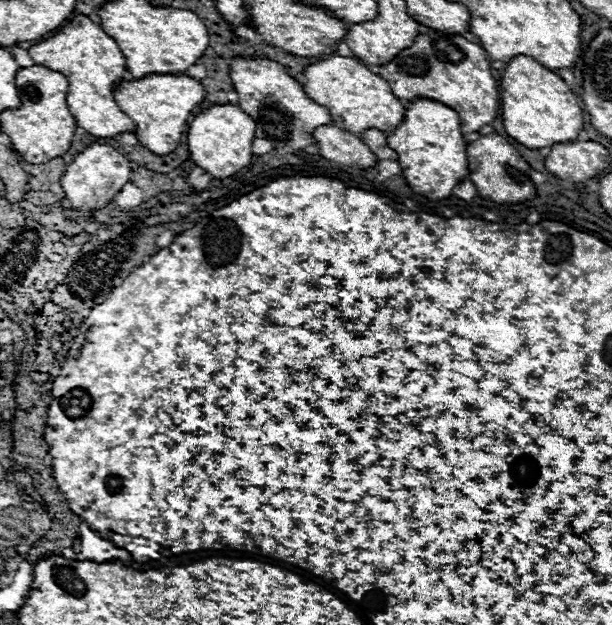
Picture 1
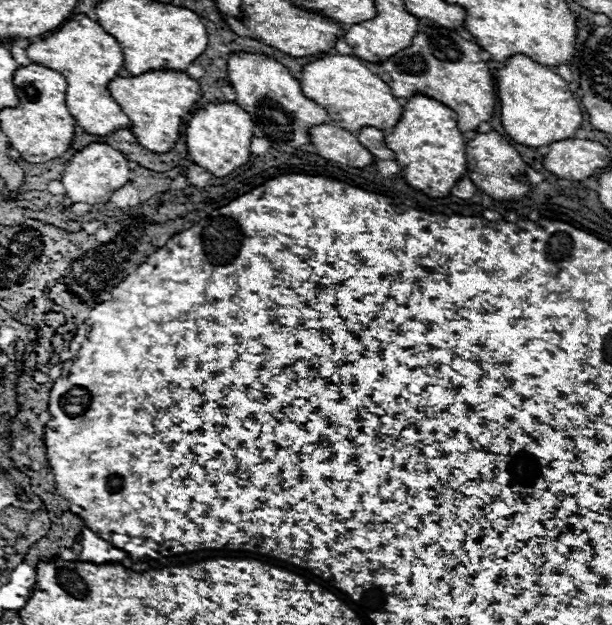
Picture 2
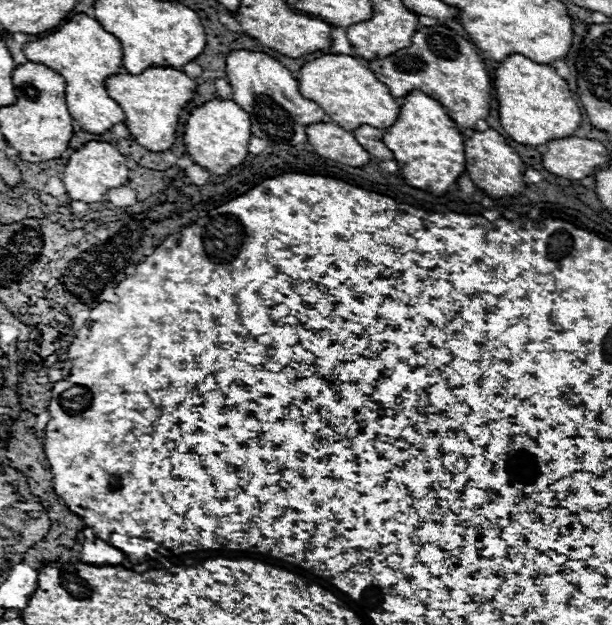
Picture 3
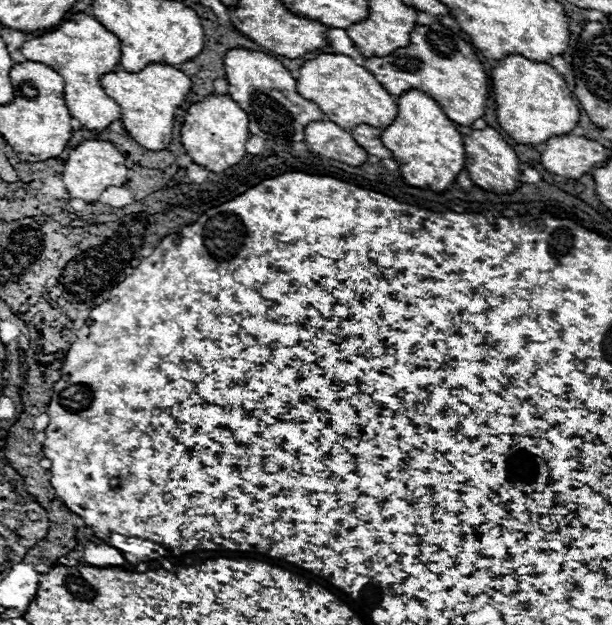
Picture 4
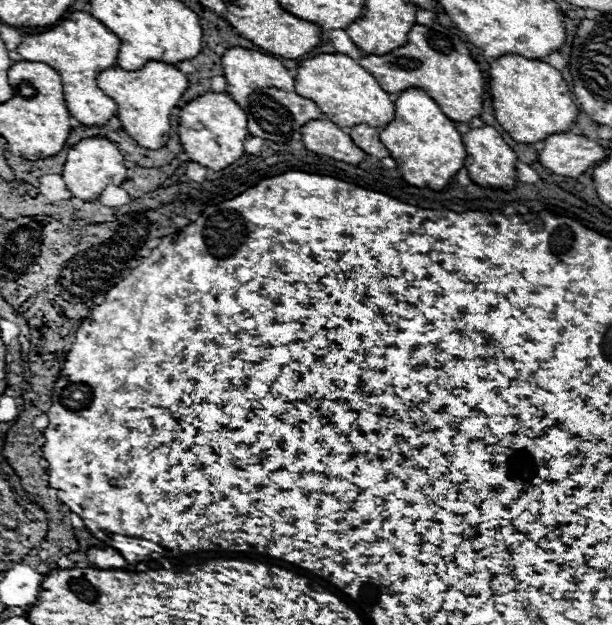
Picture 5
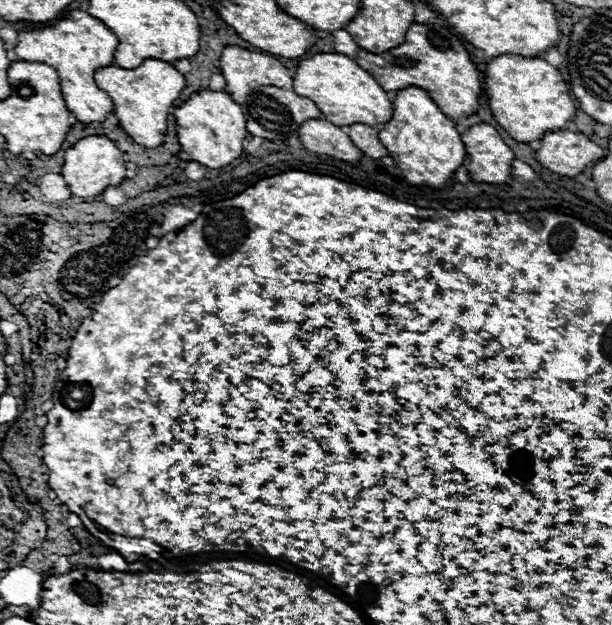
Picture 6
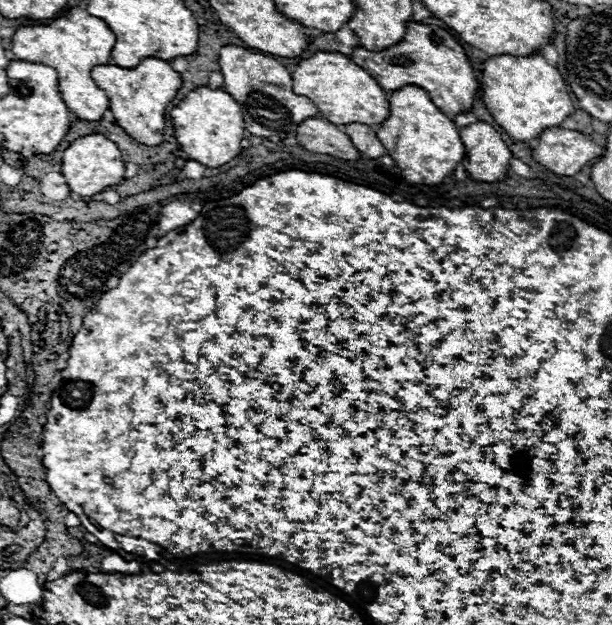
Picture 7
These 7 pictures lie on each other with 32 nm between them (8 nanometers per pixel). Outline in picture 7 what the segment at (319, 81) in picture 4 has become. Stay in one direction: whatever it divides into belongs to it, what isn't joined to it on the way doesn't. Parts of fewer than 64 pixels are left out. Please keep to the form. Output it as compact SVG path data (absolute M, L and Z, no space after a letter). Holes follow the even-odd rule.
M316 52L312 58L300 60L292 74L292 88L296 94L310 98L320 114L336 126L352 124L354 120L374 126L388 120L390 114L388 96L378 82L340 52Z

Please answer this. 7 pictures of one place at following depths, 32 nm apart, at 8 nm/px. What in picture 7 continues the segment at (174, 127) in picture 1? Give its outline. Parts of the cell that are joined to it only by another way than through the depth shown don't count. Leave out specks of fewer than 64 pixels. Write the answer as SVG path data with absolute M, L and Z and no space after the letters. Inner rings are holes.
M144 58L136 68L120 68L114 64L96 66L92 78L100 90L110 98L110 112L116 118L116 124L130 132L140 144L162 144L166 128L166 106L178 94L182 86L182 76L166 62L158 58Z

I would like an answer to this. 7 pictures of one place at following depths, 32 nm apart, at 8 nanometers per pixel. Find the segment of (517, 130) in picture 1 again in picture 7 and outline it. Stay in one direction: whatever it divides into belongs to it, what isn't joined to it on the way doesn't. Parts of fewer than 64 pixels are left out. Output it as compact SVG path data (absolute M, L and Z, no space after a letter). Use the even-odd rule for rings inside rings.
M542 54L532 56L492 56L484 62L482 100L494 120L506 130L514 140L528 142L536 140L542 130L562 126L564 118L574 114L574 102L568 94L568 86L562 80L560 72L544 60Z

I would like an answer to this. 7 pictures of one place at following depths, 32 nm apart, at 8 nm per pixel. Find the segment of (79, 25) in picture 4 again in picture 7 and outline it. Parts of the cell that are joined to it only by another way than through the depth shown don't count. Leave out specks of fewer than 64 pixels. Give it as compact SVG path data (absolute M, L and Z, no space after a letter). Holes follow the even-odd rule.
M72 8L64 16L54 18L48 24L40 26L20 26L14 34L12 52L18 60L38 62L54 68L60 80L60 94L68 110L80 120L102 120L104 112L110 106L110 100L104 90L100 90L92 80L92 68L110 62L116 36L112 30L96 16L90 16L82 8Z

